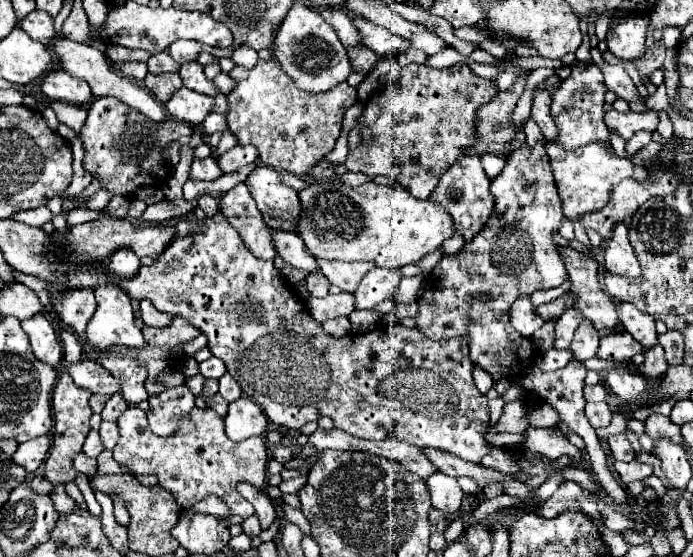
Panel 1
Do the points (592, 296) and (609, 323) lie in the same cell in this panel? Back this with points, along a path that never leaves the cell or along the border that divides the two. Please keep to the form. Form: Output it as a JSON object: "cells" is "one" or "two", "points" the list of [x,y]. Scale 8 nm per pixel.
{"cells":"one","points":[[606,310]]}

